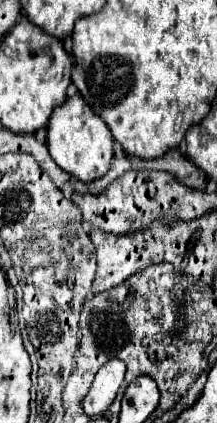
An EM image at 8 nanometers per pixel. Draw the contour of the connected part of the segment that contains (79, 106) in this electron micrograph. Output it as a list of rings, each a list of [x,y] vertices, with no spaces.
[[[72,95],[68,97],[62,105],[58,105],[48,121],[48,149],[52,159],[72,177],[90,183],[98,177],[102,177],[108,167],[110,159],[114,157],[114,137],[110,135],[110,129],[106,123],[94,115],[94,111],[86,105],[82,95]]]

